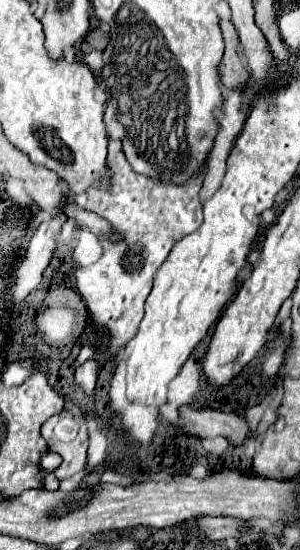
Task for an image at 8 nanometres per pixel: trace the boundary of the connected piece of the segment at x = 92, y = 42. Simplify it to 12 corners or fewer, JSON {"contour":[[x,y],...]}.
{"contour":[[91,32],[81,44],[81,50],[89,54],[97,46],[103,50],[109,36]]}

